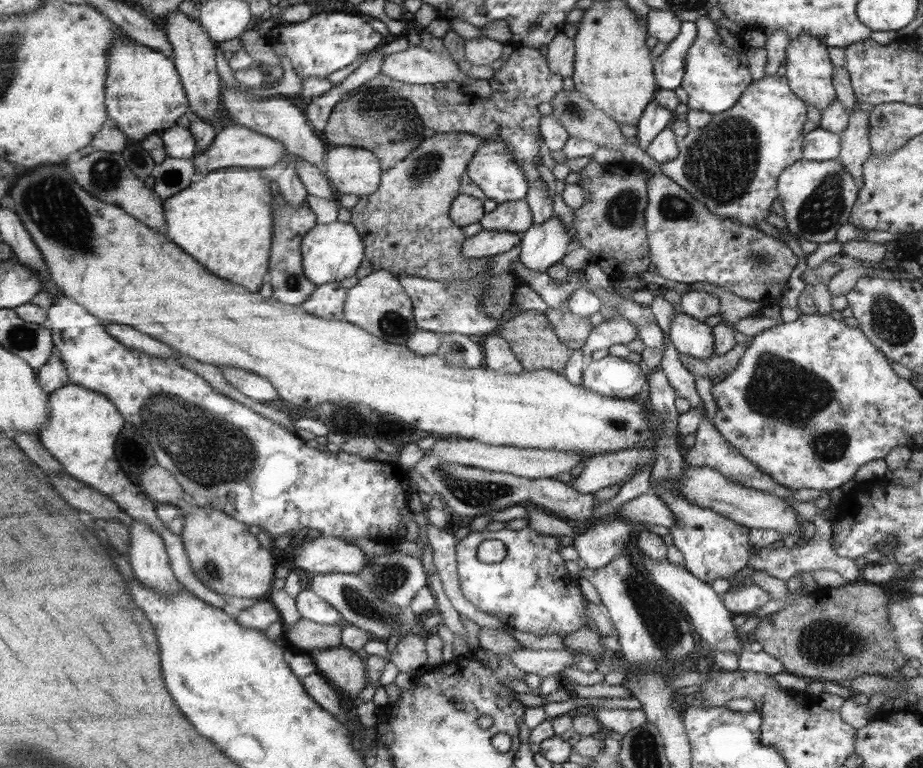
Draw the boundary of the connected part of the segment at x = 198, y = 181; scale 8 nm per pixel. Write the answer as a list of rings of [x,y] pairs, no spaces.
[[[230,167],[214,170],[211,174],[201,175],[197,177],[188,188],[182,192],[174,194],[174,196],[164,201],[164,210],[166,216],[166,232],[164,232],[170,241],[178,244],[190,256],[198,256],[198,262],[206,264],[206,268],[210,268],[210,272],[214,272],[216,276],[230,280],[234,284],[240,284],[244,288],[248,288],[250,292],[259,292],[260,287],[264,284],[264,276],[269,273],[268,252],[272,252],[274,232],[275,232],[275,190],[273,188],[273,181],[270,178],[262,176],[262,169],[260,168],[244,168],[244,167]]]

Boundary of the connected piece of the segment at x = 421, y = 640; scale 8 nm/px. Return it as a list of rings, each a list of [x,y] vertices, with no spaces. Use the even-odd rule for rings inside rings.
[[[408,633],[390,651],[387,660],[392,661],[399,671],[417,672],[427,666],[426,636]]]

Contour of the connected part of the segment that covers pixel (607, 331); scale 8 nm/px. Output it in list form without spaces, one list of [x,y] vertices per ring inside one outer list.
[[[614,316],[614,318],[610,318],[593,328],[588,342],[582,348],[583,358],[587,363],[594,351],[608,349],[614,344],[627,345],[635,338],[638,338],[638,328],[634,326],[634,322],[624,320],[620,316]]]

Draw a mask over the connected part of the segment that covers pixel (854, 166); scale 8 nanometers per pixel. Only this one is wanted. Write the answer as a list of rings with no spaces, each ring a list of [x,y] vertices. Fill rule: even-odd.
[[[858,100],[854,105],[854,112],[849,116],[849,127],[846,131],[840,132],[842,146],[838,160],[853,174],[854,180],[861,188],[864,162],[868,160],[871,152],[868,140],[869,117],[866,111],[860,109]]]

